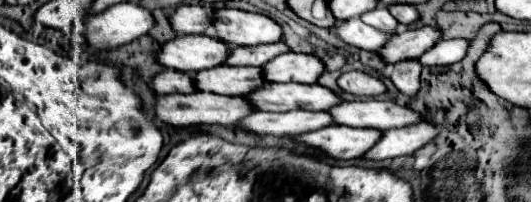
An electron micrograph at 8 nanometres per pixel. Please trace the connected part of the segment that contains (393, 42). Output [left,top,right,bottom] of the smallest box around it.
[377,27,441,65]

